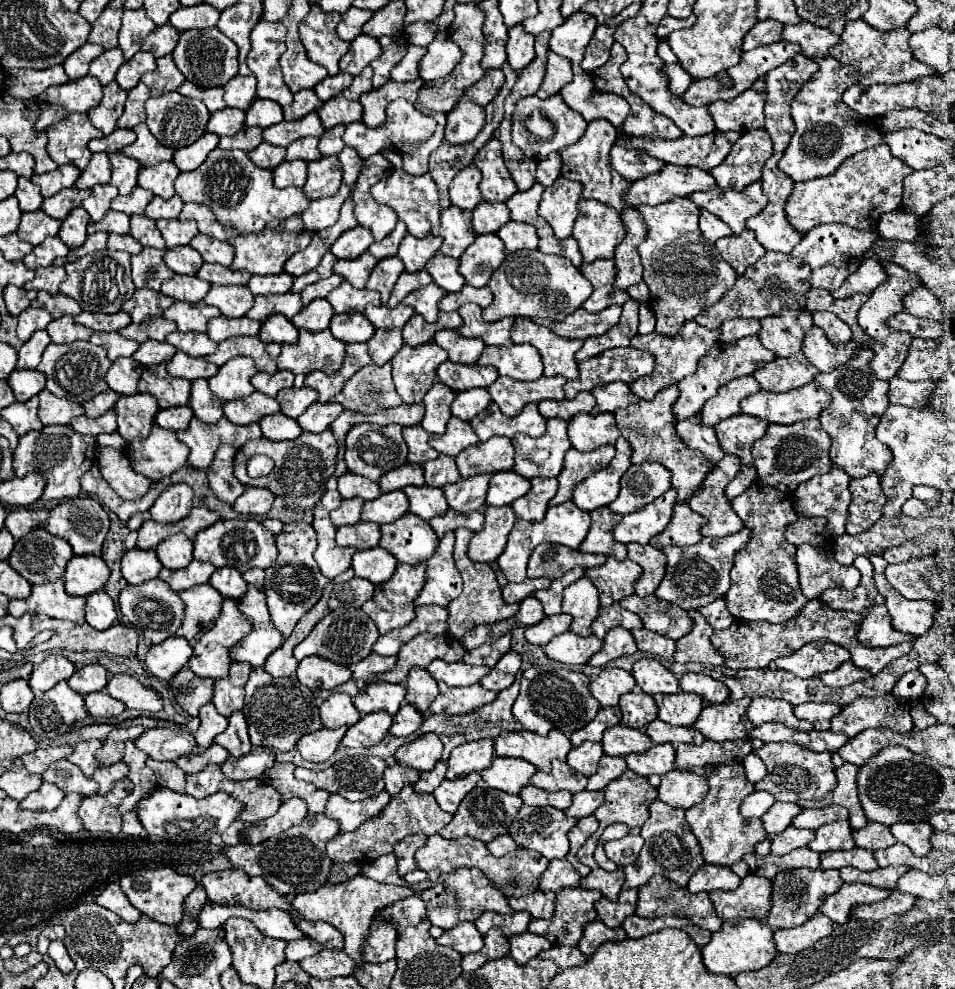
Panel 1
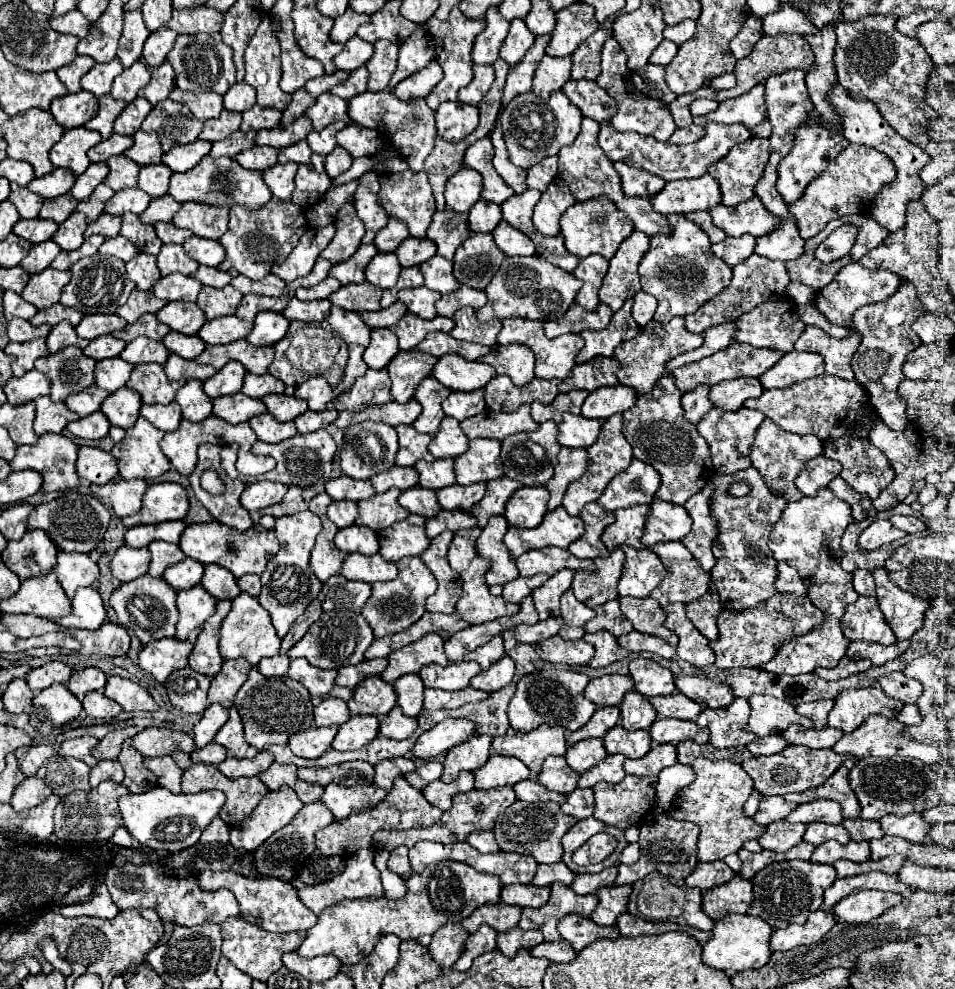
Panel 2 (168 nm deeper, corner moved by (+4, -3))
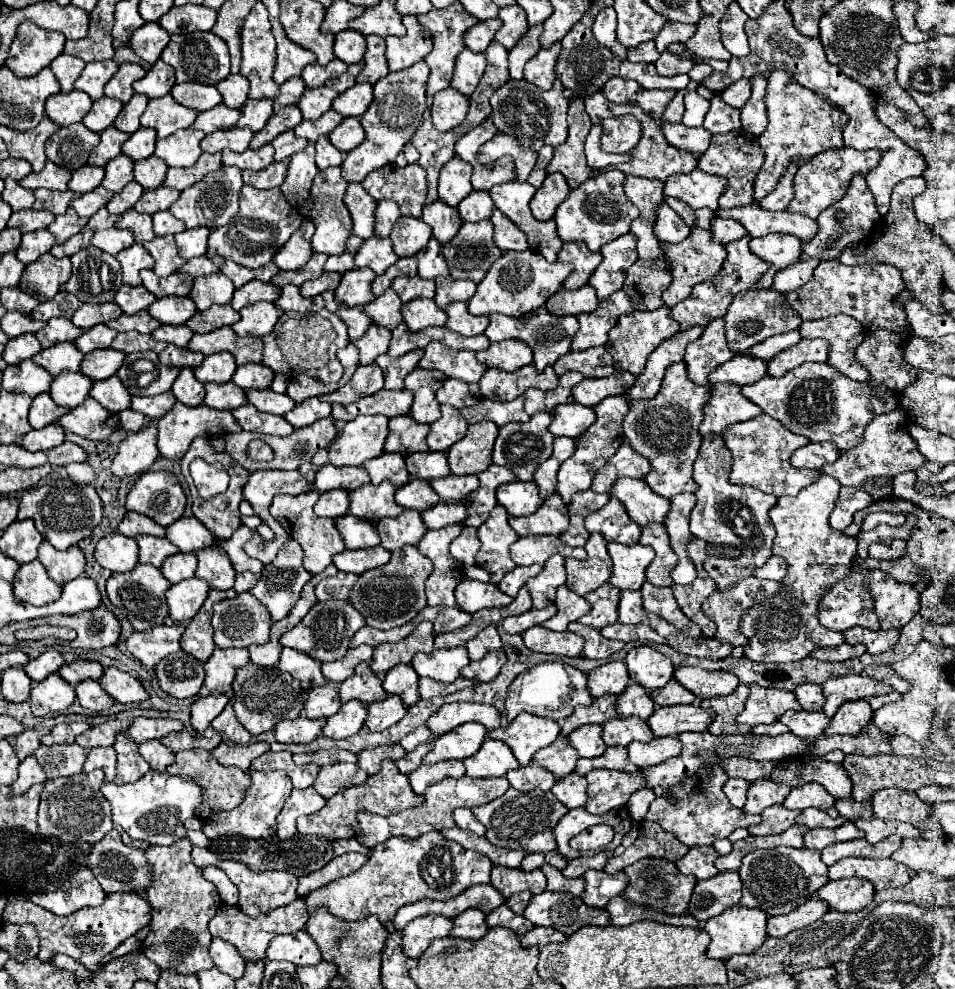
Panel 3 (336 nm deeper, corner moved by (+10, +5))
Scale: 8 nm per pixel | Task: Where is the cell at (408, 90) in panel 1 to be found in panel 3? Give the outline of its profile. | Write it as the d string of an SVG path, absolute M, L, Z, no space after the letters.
M355 84L333 100L333 110L344 118L360 117L373 100L373 84Z

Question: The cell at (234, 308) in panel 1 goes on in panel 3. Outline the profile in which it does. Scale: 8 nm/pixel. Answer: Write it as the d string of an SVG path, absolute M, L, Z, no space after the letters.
M213 274L193 280L193 290L189 298L197 304L197 310L207 310L211 304L229 304L233 298L235 286L225 274Z

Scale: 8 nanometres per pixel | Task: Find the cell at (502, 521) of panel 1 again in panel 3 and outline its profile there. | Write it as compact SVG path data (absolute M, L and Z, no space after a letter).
M495 506L489 518L477 528L477 536L481 540L481 552L477 554L477 566L491 574L491 582L499 584L499 580L515 568L515 562L509 558L509 546L519 538L513 528L507 524L507 510L503 506Z

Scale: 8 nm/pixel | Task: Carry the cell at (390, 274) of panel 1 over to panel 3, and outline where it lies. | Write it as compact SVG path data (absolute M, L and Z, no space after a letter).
M377 236L365 240L355 254L355 264L359 268L371 268L375 274L383 274L395 260L399 258L391 248L391 240L379 240Z

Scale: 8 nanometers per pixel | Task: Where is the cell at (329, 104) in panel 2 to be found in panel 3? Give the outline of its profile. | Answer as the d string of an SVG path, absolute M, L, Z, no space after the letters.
M319 86L315 90L307 88L305 96L301 96L297 106L305 120L313 120L313 118L319 118L321 114L325 114L327 110L331 110L331 100L335 96L337 96L337 92L333 92L327 86Z

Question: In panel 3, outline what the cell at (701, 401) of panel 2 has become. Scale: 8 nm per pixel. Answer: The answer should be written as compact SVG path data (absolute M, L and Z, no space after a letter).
M723 318L713 320L703 336L687 346L685 352L685 366L687 366L687 376L693 384L697 386L707 386L709 372L713 372L717 366L733 358L733 352L729 352L727 342L725 342L725 332L723 332Z

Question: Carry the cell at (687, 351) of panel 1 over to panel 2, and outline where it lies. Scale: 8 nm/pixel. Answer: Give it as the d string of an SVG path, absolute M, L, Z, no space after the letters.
M671 318L667 324L659 324L655 320L651 320L651 324L647 324L647 328L641 328L639 334L623 344L619 344L619 348L615 350L613 358L621 364L617 378L621 384L631 386L637 390L637 394L647 394L653 384L665 374L665 364L689 350L695 350L703 344L703 336L701 334L691 334L685 330L685 322L683 318Z

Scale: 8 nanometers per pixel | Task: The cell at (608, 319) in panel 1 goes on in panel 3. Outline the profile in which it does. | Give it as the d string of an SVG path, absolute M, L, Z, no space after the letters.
M587 284L585 288L577 290L577 292L569 292L565 288L561 288L557 294L553 294L549 298L549 302L545 304L547 310L555 316L567 316L567 314L589 314L589 312L595 312L599 300L597 300L597 294L595 290Z

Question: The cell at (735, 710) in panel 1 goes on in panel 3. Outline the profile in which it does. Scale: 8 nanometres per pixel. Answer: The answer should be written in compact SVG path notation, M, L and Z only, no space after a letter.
M739 684L735 688L735 692L726 696L716 696L712 699L704 699L701 702L703 708L715 707L715 720L709 726L709 732L715 736L747 734L751 730L751 726L741 726L735 722L735 718L743 712L745 708L745 700L747 700L747 686Z

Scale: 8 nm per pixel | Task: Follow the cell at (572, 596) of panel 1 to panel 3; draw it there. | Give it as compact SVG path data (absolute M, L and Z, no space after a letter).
M559 586L557 588L557 614L553 618L549 618L543 626L549 630L567 630L569 622L579 620L581 616L585 616L589 612L589 602L581 596L577 596L575 592L571 592L567 586Z

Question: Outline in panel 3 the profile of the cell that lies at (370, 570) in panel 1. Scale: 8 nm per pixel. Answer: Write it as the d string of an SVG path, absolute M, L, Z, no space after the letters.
M375 546L375 548L367 548L367 550L343 550L341 554L333 556L333 564L341 572L363 574L371 568L387 564L389 558L391 558L391 554L385 548Z

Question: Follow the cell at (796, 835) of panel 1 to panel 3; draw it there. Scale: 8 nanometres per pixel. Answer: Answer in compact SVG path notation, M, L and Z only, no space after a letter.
M769 806L761 812L761 824L747 828L753 836L767 836L767 834L781 834L789 826L795 824L795 816L799 816L799 810L785 810L785 806Z

